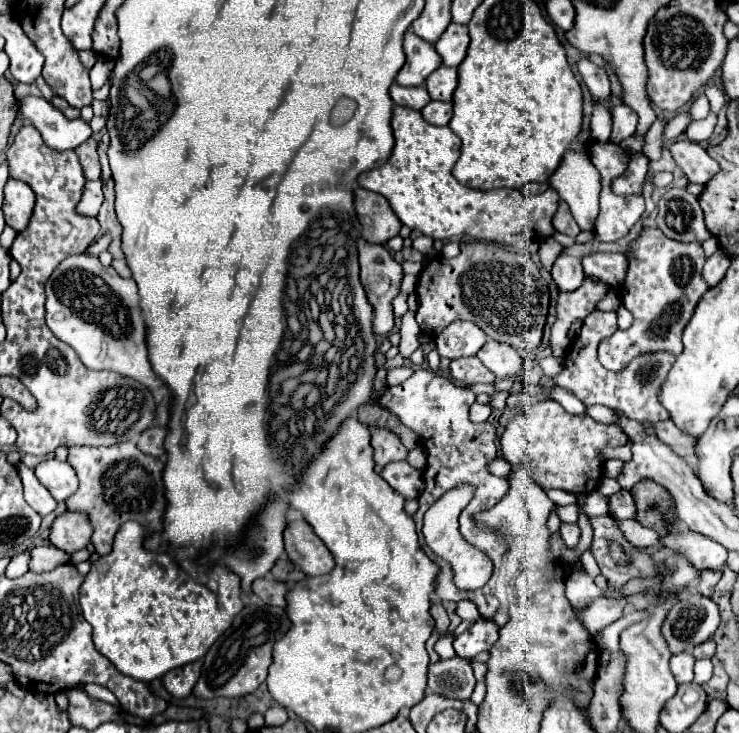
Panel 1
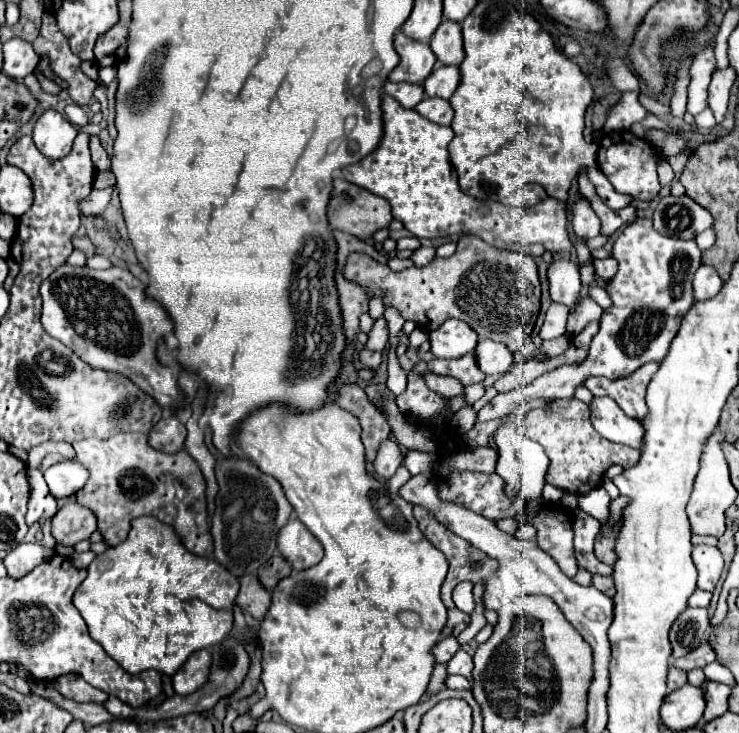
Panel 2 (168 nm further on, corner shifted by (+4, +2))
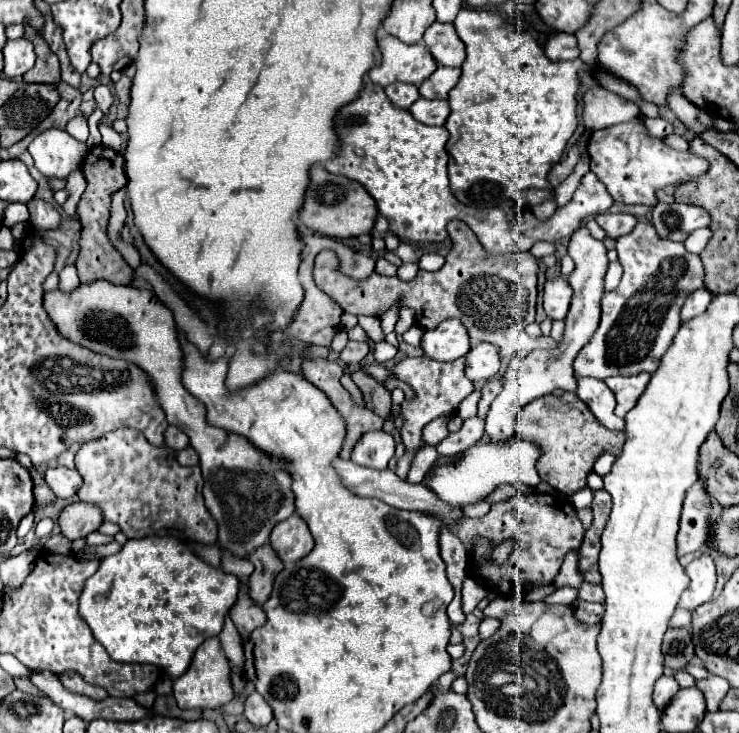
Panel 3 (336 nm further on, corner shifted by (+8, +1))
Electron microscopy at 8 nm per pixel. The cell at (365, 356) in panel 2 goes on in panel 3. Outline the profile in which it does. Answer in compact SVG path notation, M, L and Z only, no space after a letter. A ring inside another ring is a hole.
M349 341L345 345L345 349L339 353L339 359L345 365L353 365L353 363L361 363L361 359L369 353L369 345L365 341Z

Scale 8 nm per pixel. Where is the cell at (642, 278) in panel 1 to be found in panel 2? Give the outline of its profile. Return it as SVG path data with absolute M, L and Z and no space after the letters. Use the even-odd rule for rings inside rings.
M637 220L627 224L617 236L611 256L619 262L617 274L607 284L613 306L601 316L601 328L591 342L587 360L579 368L561 366L549 374L543 374L537 382L531 382L525 388L497 394L479 410L479 422L503 418L529 400L543 398L551 402L557 398L573 398L575 388L589 376L613 376L615 380L625 378L639 366L651 360L661 362L667 356L683 316L695 302L691 284L693 274L701 264L701 250L695 240L665 238L653 228L651 220Z

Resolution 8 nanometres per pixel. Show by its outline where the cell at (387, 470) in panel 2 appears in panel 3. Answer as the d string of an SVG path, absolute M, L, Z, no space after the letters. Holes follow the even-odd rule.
M367 431L361 435L357 445L351 451L351 461L361 467L385 469L389 459L395 453L395 441L389 433L381 431Z

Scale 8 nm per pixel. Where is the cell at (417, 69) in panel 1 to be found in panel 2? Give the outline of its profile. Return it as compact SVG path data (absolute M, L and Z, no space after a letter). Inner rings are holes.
M401 30L395 34L395 50L399 52L401 62L389 74L391 82L423 82L437 62L433 50L427 44L407 38Z

